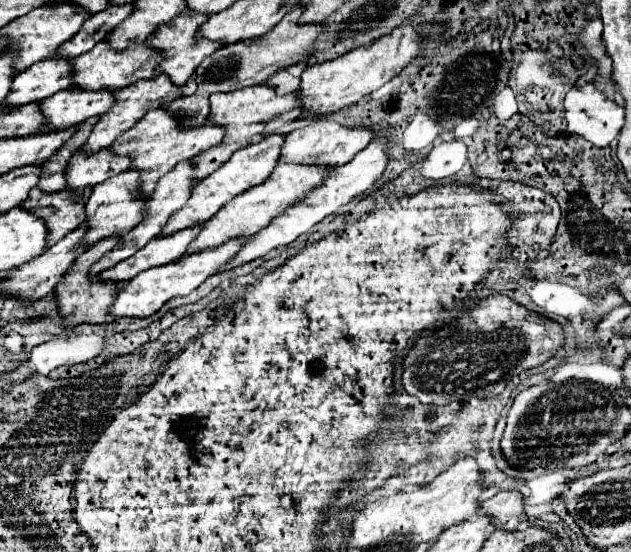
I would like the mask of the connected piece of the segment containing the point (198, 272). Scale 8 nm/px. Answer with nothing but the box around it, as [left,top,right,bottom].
[108,238,248,318]

